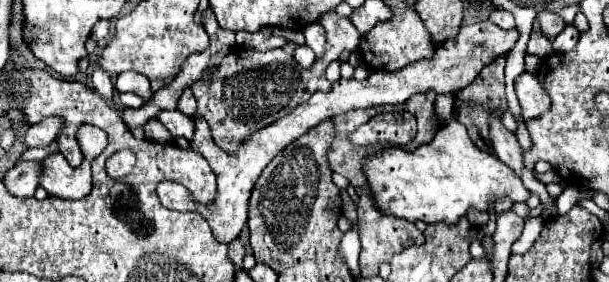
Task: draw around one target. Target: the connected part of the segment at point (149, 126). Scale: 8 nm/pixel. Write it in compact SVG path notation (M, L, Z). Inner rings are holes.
M157 118L147 120L147 124L143 124L143 132L145 132L147 140L157 142L157 144L171 144L173 142L173 136Z

